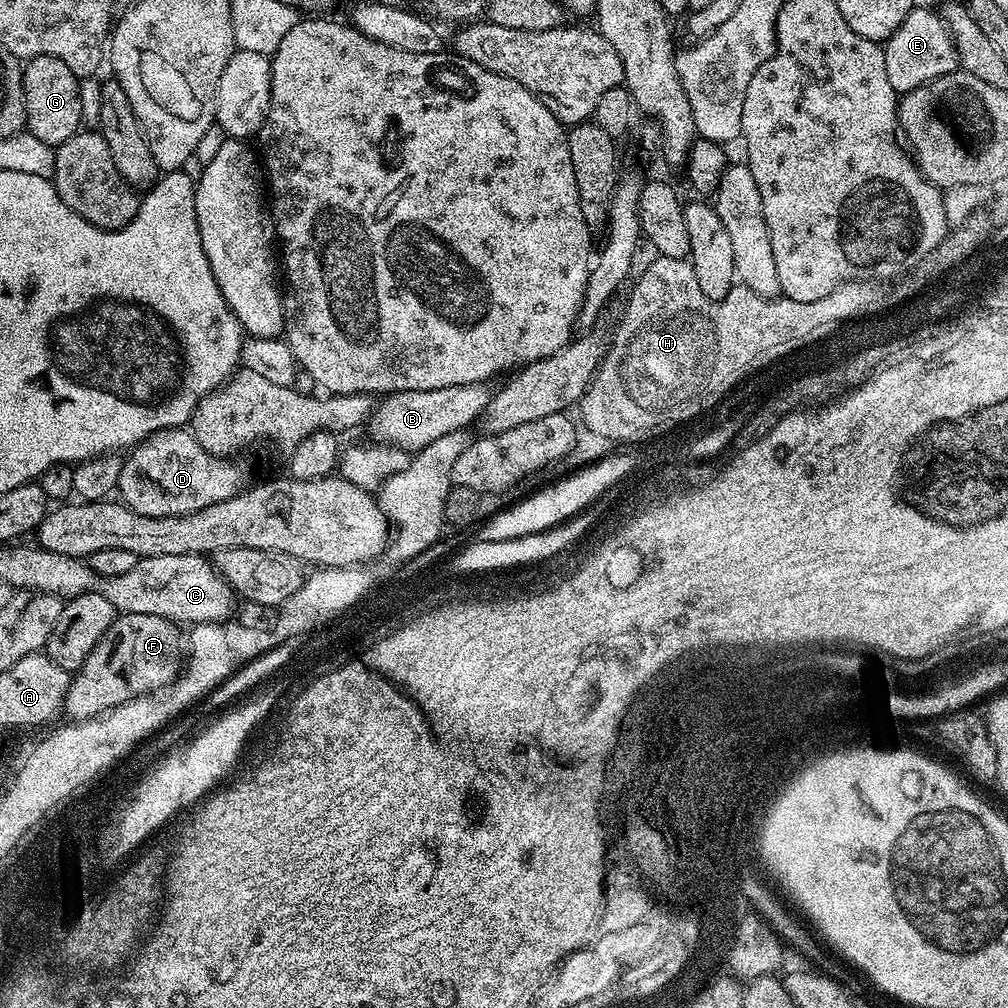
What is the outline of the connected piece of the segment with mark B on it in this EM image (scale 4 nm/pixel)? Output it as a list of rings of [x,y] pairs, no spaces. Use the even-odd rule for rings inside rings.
[[[487,383],[455,384],[438,390],[425,392],[394,392],[383,397],[375,405],[368,417],[366,430],[377,444],[387,444],[403,448],[405,453],[415,454],[430,446],[430,442],[442,438],[442,434],[467,429],[467,424],[475,425],[479,416],[490,402],[493,389]]]

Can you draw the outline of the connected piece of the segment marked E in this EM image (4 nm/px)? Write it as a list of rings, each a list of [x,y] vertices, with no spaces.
[[[913,7],[912,13],[905,18],[902,26],[898,26],[898,30],[894,30],[883,49],[886,74],[890,78],[890,86],[894,86],[897,94],[913,92],[915,88],[942,78],[958,68],[952,32],[945,24],[943,15],[939,11],[931,12],[928,8]]]

